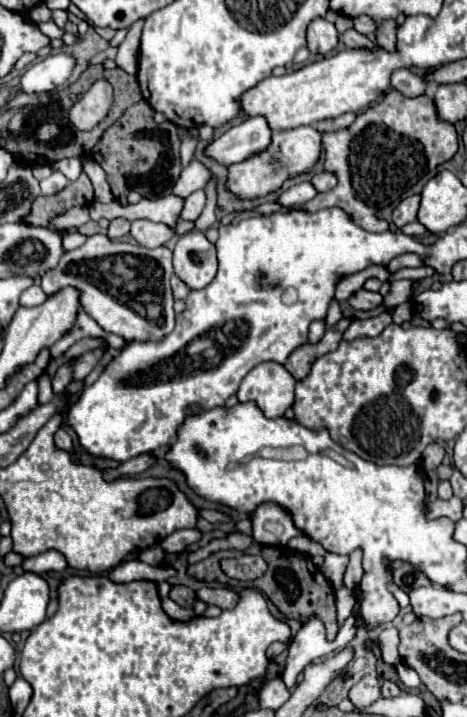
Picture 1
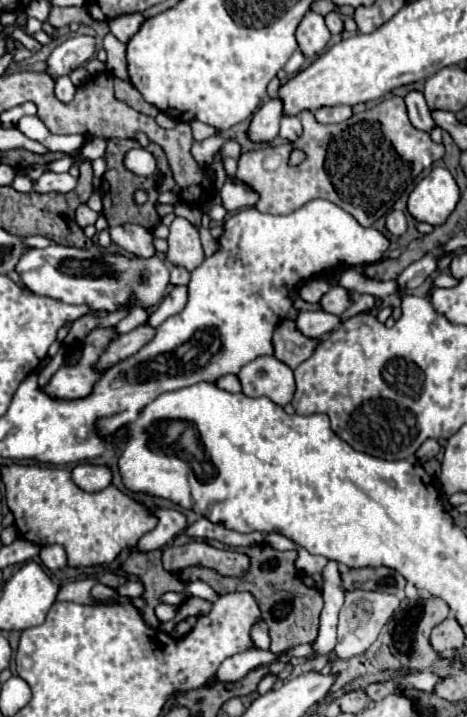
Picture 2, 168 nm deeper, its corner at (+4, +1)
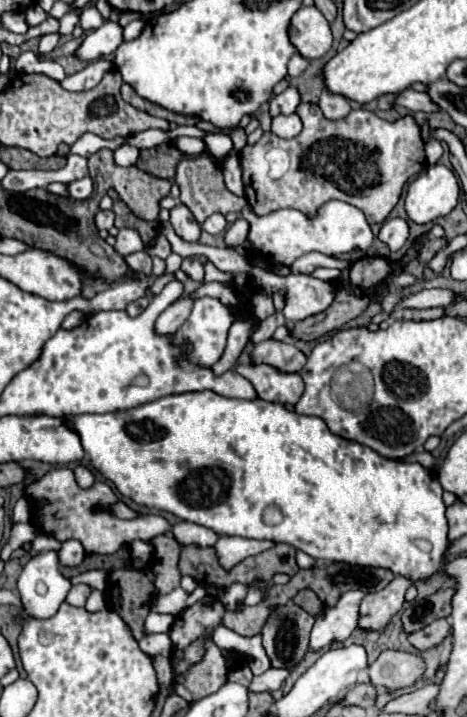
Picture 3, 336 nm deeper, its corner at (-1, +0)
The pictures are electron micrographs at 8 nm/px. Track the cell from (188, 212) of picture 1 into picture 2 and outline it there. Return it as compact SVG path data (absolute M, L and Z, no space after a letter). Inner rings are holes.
M175 217L175 221L169 226L167 241L167 261L177 267L193 271L205 259L197 228L183 217Z

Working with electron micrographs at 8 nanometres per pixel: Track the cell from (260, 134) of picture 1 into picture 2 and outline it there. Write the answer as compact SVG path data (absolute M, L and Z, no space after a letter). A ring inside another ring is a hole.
M267 99L251 119L247 129L247 137L253 143L271 143L279 135L279 121L281 121L281 101Z

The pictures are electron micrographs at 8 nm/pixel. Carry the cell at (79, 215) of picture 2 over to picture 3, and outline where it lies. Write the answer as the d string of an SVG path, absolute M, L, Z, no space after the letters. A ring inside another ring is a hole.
M100 210L96 214L96 226L100 230L110 230L114 226L114 212L112 210Z

